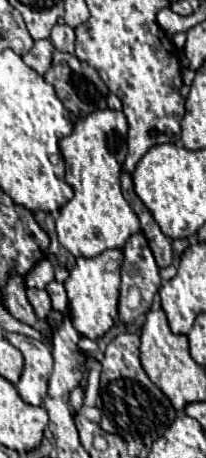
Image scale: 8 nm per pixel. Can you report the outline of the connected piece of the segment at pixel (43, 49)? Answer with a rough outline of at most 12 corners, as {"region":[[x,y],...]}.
{"region":[[37,40],[23,62],[45,74],[53,62],[51,40]]}

